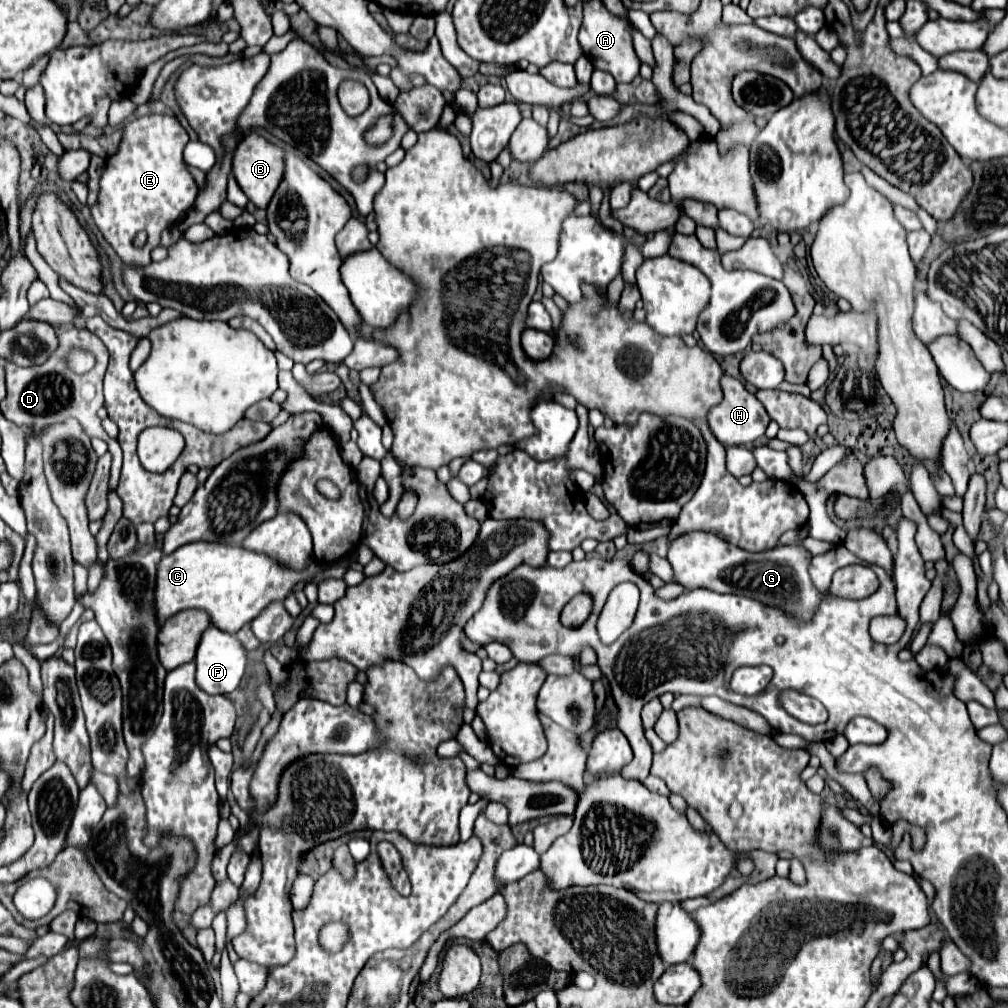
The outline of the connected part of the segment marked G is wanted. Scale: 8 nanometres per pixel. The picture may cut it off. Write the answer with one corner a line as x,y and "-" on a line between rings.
705,531
685,533
669,545
667,553
667,561
673,569
673,581
683,585
687,591
705,587
717,593
751,597
797,619
813,617
821,603
821,593
813,589
813,581
807,571
811,557
813,555
803,545
777,545
765,553
749,553

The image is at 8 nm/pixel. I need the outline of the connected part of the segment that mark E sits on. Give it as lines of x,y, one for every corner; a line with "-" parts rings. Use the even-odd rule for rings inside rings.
147,115
139,117
133,121
125,121
121,125
123,129
123,141
117,149
115,155
107,159
103,177
101,177
101,191
99,191
99,201
91,207
93,219
105,239
111,243
111,247
117,251
117,255
129,263
129,265
149,265
151,263
151,249
159,245
159,235
163,229
169,229
195,201
197,197
197,183
193,175
185,169
183,161
183,149
189,141
187,131
181,127
177,117
173,115
-
139,231
147,231
147,241
143,247
135,247
133,239

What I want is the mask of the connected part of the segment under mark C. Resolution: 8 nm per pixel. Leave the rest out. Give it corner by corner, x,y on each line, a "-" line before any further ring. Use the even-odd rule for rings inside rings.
189,543
175,553
161,557
157,565
155,607
157,621
173,617
185,609
201,609
209,615
211,625
225,629
225,633
237,633
243,625
251,623
271,601
283,601
293,585
309,581
319,571
317,563
311,563
305,571
295,573
283,567
275,559
251,553
239,545
213,545
213,543

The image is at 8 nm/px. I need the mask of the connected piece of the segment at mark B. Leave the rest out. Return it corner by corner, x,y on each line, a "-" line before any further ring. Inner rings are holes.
249,133
243,137
243,141
237,145
233,155
233,175
243,189
243,193
249,197
251,203
259,209
267,209
273,193
277,191
277,185
281,183
281,173
285,173
285,159
283,149
267,141
265,137
257,133

